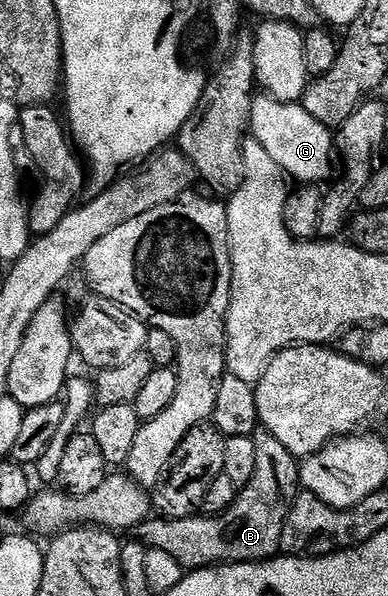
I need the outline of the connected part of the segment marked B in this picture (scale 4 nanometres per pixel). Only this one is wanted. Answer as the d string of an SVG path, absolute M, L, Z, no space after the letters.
M259 428L253 438L256 443L256 471L252 479L239 488L238 497L228 511L184 519L154 515L138 526L137 540L147 549L172 555L172 559L176 559L176 563L180 563L186 571L239 561L268 561L275 556L280 550L284 519L300 492L300 461L267 429Z

